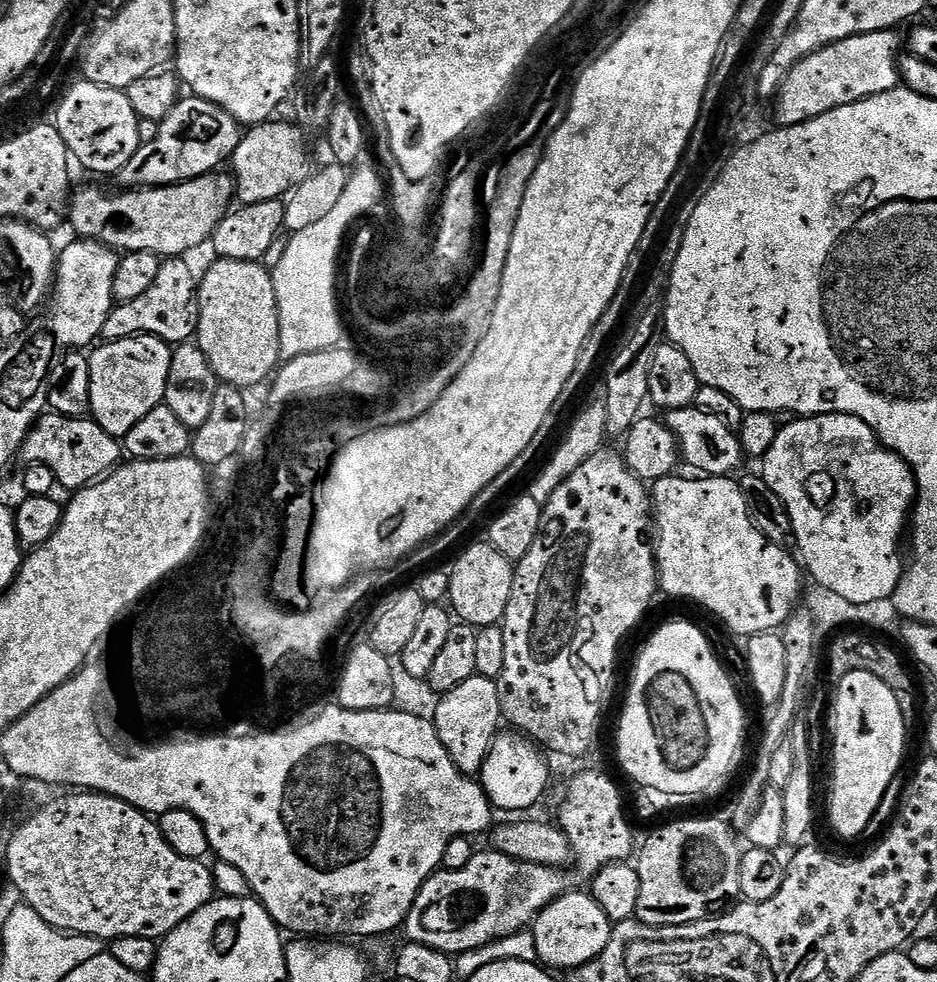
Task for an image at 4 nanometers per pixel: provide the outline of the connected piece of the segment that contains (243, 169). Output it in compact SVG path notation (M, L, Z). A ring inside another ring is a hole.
M269 122L249 127L241 135L240 145L234 150L230 172L238 185L238 200L241 205L257 204L263 200L280 200L313 175L314 168L308 165L305 129L296 122L276 123Z

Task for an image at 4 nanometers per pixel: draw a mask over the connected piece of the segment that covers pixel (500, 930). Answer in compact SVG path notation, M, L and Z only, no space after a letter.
M495 850L489 852L477 851L476 855L470 858L470 862L466 862L466 866L441 871L428 879L414 906L408 911L408 919L402 925L403 931L408 931L407 939L411 943L425 944L449 954L474 950L476 952L501 937L512 936L527 929L547 904L569 891L570 884L561 869L548 868L544 864L525 864L519 860L511 860L509 856Z

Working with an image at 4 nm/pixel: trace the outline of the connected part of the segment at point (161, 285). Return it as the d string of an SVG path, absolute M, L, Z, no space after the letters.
M168 258L161 263L158 278L146 294L125 304L117 303L102 326L105 341L125 340L131 336L156 336L173 346L191 341L200 326L200 280L198 272L184 258Z

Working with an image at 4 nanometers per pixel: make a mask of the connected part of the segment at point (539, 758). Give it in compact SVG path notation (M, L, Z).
M501 731L492 741L490 754L478 773L478 779L484 785L484 792L492 801L493 809L512 812L508 814L524 814L527 808L534 807L548 792L548 779L552 772L548 769L547 758L529 737L519 731Z

